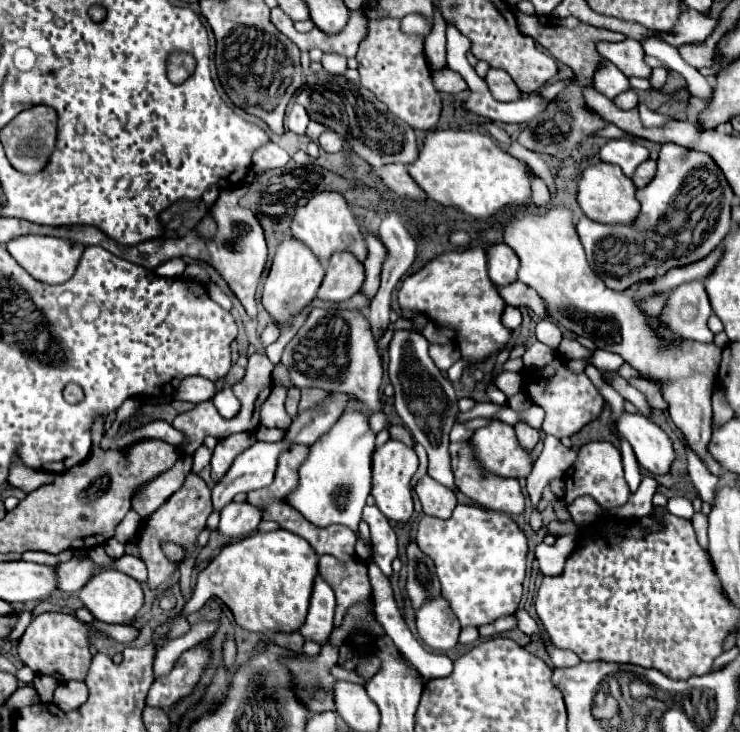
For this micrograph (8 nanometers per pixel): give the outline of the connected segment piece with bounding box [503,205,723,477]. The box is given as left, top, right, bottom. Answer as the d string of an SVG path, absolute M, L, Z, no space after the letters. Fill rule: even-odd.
M551 205L545 213L517 211L505 225L503 241L519 257L517 279L539 293L551 321L575 335L591 339L597 349L621 355L637 371L661 379L657 383L669 401L673 423L681 429L689 449L699 455L715 477L719 477L723 467L709 455L707 443L711 439L711 389L717 381L723 349L715 343L701 345L699 341L683 341L681 345L671 347L661 341L649 321L645 321L645 313L633 305L633 297L625 291L617 293L607 289L593 273L577 237L573 213L567 207Z

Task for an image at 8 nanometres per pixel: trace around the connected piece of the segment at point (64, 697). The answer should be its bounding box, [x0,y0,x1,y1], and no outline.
[53,681,87,711]

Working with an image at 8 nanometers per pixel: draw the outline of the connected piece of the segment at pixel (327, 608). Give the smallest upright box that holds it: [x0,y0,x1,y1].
[299,575,335,643]

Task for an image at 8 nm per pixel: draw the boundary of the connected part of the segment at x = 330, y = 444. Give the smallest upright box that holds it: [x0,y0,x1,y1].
[285,409,375,533]

